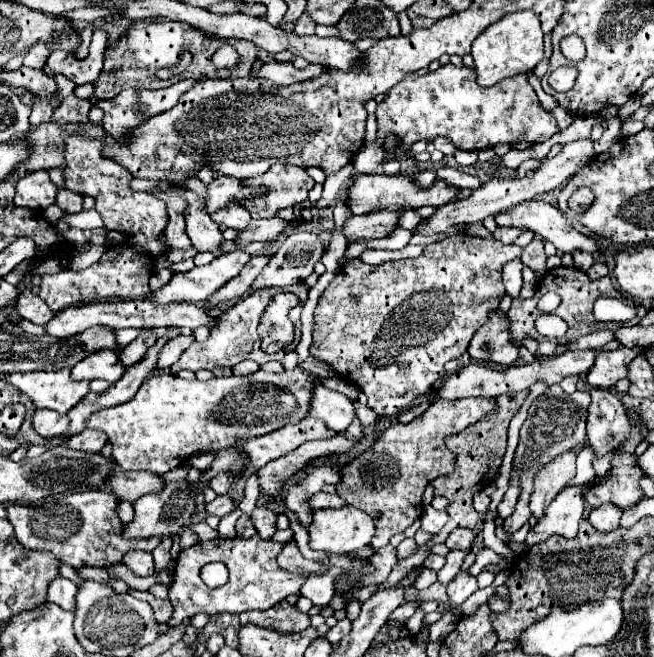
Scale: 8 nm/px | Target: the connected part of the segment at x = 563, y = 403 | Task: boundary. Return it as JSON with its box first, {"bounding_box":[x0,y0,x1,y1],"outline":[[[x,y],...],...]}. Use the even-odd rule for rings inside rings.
{"bounding_box":[505,384,589,532],"outline":[[[559,384],[549,386],[541,396],[537,396],[529,408],[529,416],[525,424],[521,426],[521,438],[517,446],[517,460],[513,460],[515,470],[519,470],[519,486],[521,486],[521,500],[515,506],[515,512],[505,518],[505,530],[517,532],[525,522],[531,518],[529,510],[529,496],[533,488],[533,472],[541,468],[541,464],[547,464],[547,460],[553,460],[553,456],[559,456],[561,452],[567,452],[569,448],[583,446],[587,440],[585,436],[585,416],[589,408],[589,392],[573,392],[565,394]]]}

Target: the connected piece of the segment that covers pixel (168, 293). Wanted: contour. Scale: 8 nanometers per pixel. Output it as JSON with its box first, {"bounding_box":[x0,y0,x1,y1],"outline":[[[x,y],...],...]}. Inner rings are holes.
{"bounding_box":[147,252,251,304],"outline":[[[247,252],[221,254],[207,266],[199,266],[189,272],[173,274],[173,278],[163,288],[153,292],[147,300],[157,302],[157,304],[203,302],[205,296],[209,296],[209,292],[215,292],[217,288],[221,288],[221,284],[237,276],[249,260],[251,260],[251,254]]]}

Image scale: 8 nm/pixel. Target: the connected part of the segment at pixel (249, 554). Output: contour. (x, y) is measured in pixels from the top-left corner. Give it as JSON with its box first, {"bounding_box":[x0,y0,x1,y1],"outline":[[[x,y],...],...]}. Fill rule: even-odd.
{"bounding_box":[167,536,307,626],"outline":[[[253,536],[249,540],[245,538],[215,538],[207,542],[197,542],[187,550],[181,550],[181,554],[175,560],[173,568],[173,582],[169,584],[167,598],[173,604],[173,614],[167,620],[167,626],[177,626],[185,616],[195,616],[199,612],[205,612],[209,616],[221,614],[221,612],[247,612],[247,610],[267,610],[273,604],[281,602],[289,594],[299,594],[301,584],[307,580],[307,576],[293,576],[291,572],[285,572],[277,568],[277,552],[281,550],[281,544],[271,540],[261,540],[259,536]],[[209,562],[223,562],[229,570],[229,582],[223,588],[209,590],[205,582],[199,578],[199,572]]]}

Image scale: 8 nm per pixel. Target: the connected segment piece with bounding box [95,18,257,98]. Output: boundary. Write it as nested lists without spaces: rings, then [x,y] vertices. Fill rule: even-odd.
[[[157,18],[157,24],[153,26],[153,32],[147,34],[145,38],[137,38],[137,46],[133,46],[133,28],[117,42],[117,48],[113,48],[113,52],[105,52],[105,66],[101,76],[95,82],[95,96],[97,98],[115,98],[121,90],[125,88],[167,88],[171,84],[175,84],[177,80],[183,78],[245,78],[245,72],[251,70],[251,64],[257,58],[257,48],[245,40],[221,40],[215,42],[215,46],[221,44],[229,44],[239,52],[239,62],[233,68],[215,68],[209,60],[205,60],[205,38],[201,38],[189,24],[185,22],[171,22],[165,18]],[[139,48],[139,50],[135,50]],[[143,48],[143,50],[141,50]],[[183,50],[189,50],[193,60],[189,64],[187,70],[183,70],[179,76],[171,76],[167,80],[159,80],[157,72],[159,70],[171,70],[179,64],[179,54]],[[211,64],[211,66],[205,66]]]

